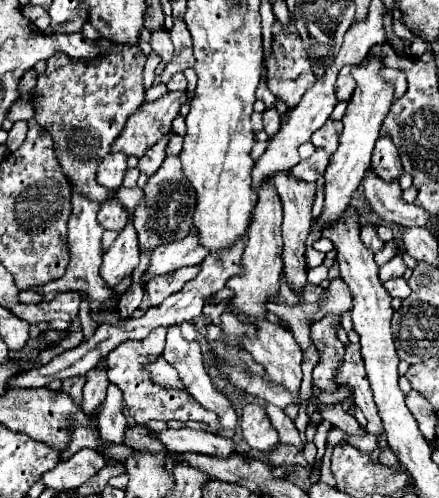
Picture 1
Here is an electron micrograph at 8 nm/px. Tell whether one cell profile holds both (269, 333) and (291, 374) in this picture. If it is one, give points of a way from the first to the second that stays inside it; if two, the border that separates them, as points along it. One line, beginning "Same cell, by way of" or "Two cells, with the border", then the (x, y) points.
Same cell, by way of (275, 355)

